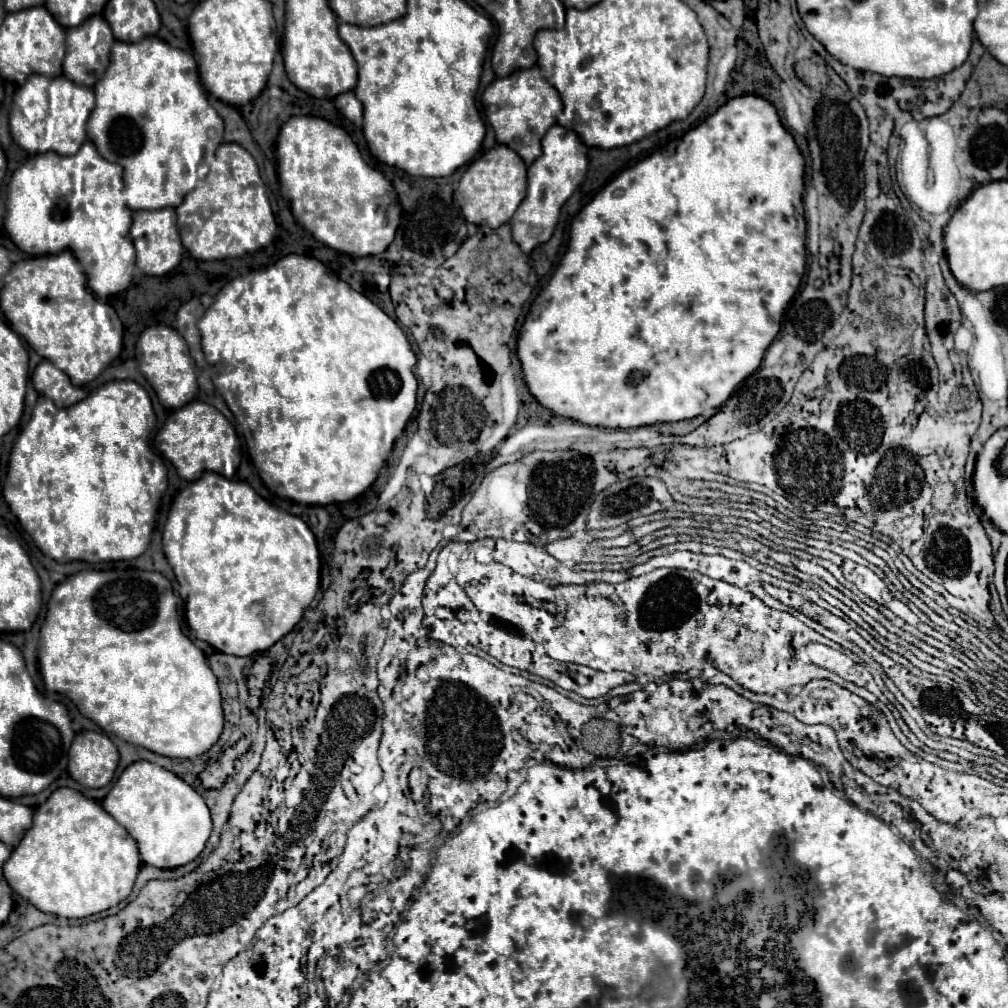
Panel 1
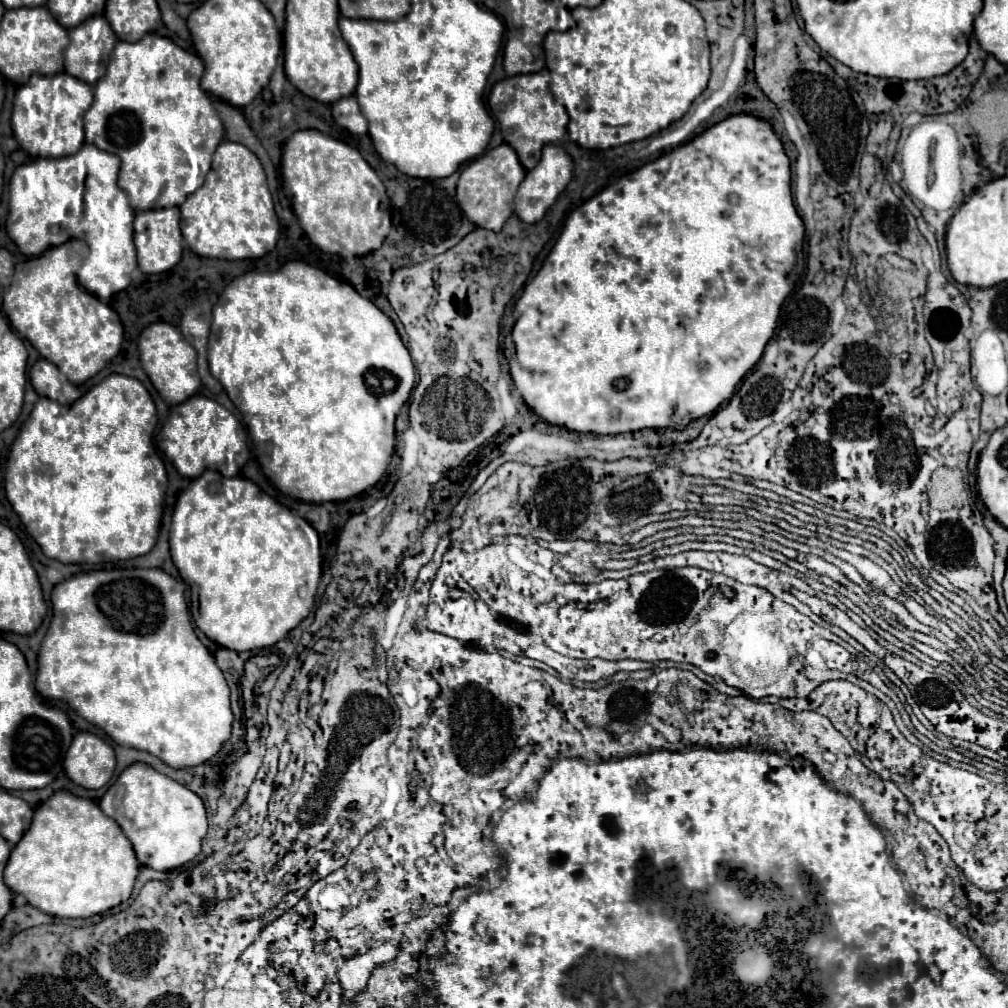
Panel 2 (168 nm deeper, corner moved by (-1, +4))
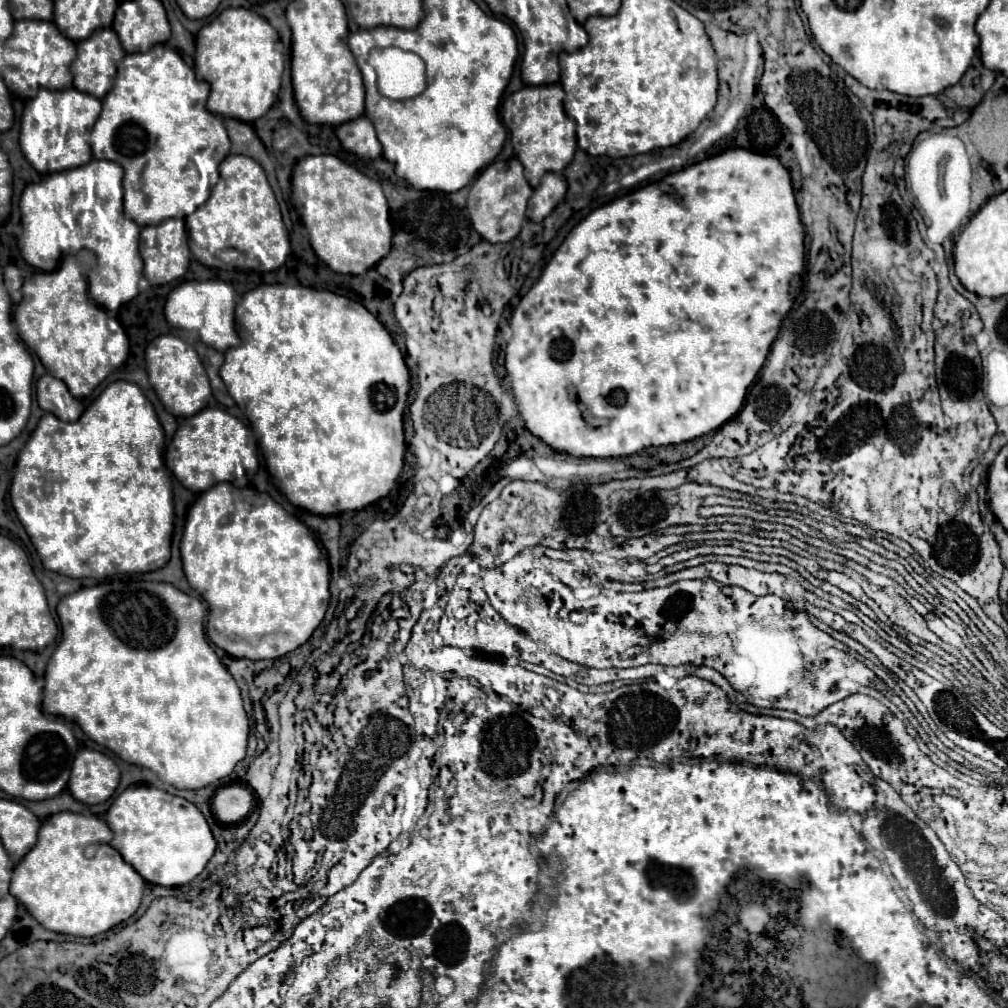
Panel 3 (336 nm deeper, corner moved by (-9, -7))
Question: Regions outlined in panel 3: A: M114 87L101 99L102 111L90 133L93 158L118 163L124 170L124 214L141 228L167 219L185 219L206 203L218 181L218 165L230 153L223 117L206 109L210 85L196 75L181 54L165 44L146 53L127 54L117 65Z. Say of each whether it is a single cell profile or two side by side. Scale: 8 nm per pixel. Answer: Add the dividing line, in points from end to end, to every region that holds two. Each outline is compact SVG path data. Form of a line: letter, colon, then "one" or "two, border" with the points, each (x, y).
A: one

